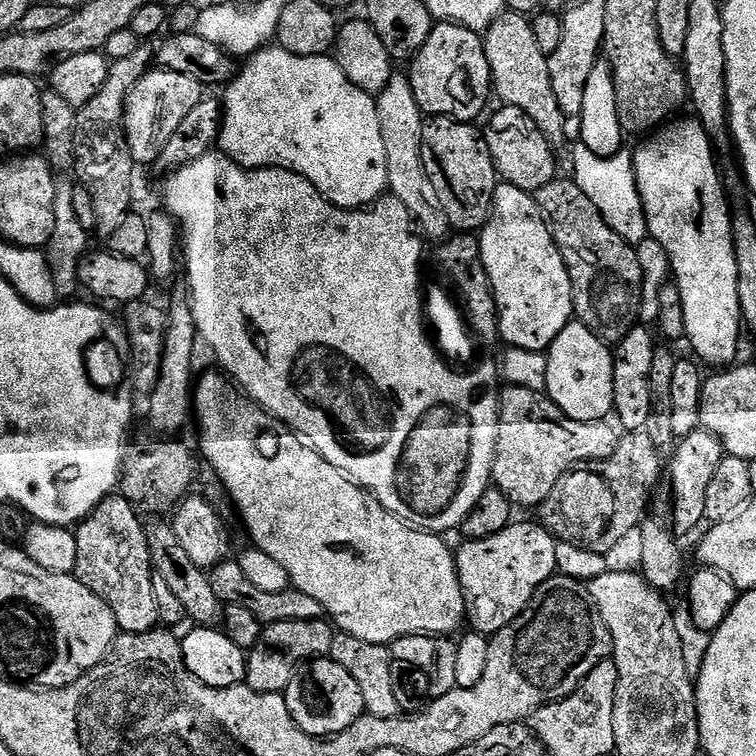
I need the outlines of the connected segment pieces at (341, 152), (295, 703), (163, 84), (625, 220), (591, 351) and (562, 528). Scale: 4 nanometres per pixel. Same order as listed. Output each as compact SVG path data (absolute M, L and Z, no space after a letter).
M265 46L239 69L223 89L224 121L220 127L218 148L229 160L241 168L251 169L254 162L263 162L269 168L284 168L288 172L297 172L311 182L334 206L343 208L366 208L388 192L388 171L386 170L386 146L382 142L382 126L376 109L376 96L366 90L358 90L350 78L340 69L331 55L295 56L278 46Z
M317 658L302 664L294 678L290 678L290 686L286 686L282 695L296 725L317 738L338 736L365 715L358 682L354 682L349 672L342 670L342 666L330 658Z
M167 70L145 72L143 78L134 86L134 90L130 90L124 103L124 133L128 135L128 153L131 154L133 161L137 165L155 165L158 157L164 153L166 142L170 142L170 138L174 138L174 134L179 132L182 118L186 118L186 114L190 114L190 110L194 110L194 106L198 106L198 102L205 99L205 96L205 85L199 84L194 78L186 78L186 74Z
M576 142L572 148L572 172L576 185L598 206L602 218L628 244L633 246L649 239L647 218L643 212L643 204L639 198L639 190L632 168L633 153L628 150L615 152L613 156L594 154L586 145Z
M573 322L565 326L546 353L548 399L578 422L605 419L612 412L612 354L613 349L585 324Z
M624 432L610 458L577 464L558 481L539 505L539 523L557 541L582 546L594 554L612 554L645 519L652 491L660 480L660 463L661 454L647 432Z

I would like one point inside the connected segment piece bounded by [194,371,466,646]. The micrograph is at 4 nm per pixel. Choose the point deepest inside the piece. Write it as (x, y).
(379, 579)

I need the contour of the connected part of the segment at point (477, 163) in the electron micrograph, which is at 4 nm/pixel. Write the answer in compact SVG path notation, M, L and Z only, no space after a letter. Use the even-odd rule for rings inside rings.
M428 116L422 126L422 166L426 170L426 178L430 186L434 186L434 194L438 194L438 202L448 219L449 229L460 234L476 234L488 223L492 215L492 199L496 193L498 177L496 167L490 158L490 150L486 146L481 129L468 122L452 120L449 116Z

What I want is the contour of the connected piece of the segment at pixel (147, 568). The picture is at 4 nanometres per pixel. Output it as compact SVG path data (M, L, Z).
M113 494L75 529L78 566L74 574L89 590L98 594L106 606L110 606L121 633L151 632L161 623L158 602L154 598L148 533L139 519L136 507L127 498Z

